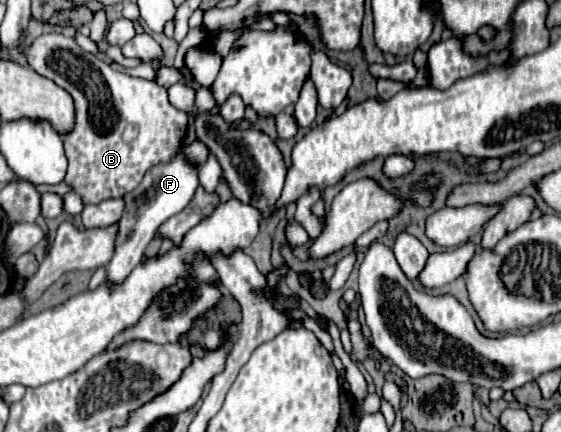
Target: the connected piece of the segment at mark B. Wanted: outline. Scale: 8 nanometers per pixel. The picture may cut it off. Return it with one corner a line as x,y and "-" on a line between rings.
46,34
36,38
26,52
26,60
34,72
54,80
58,86
64,86
64,90
70,92
76,102
76,126
68,136
62,138
68,156
66,182
82,196
84,204
98,204
102,200
120,198
132,192
142,182
148,168
156,166
158,162
168,162
182,146
188,128
188,114
168,102
166,88
160,84
114,70
110,64
84,52
74,38
62,34

